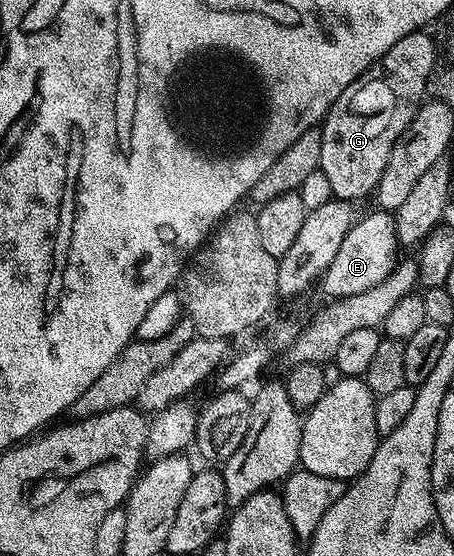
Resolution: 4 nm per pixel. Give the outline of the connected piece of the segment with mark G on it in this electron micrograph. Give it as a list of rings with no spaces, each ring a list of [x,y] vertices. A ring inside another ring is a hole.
[[[423,30],[405,34],[397,46],[360,74],[325,112],[321,121],[318,171],[329,178],[334,199],[358,202],[366,196],[368,199],[378,188],[397,138],[413,122],[429,92],[435,42],[427,34]]]

